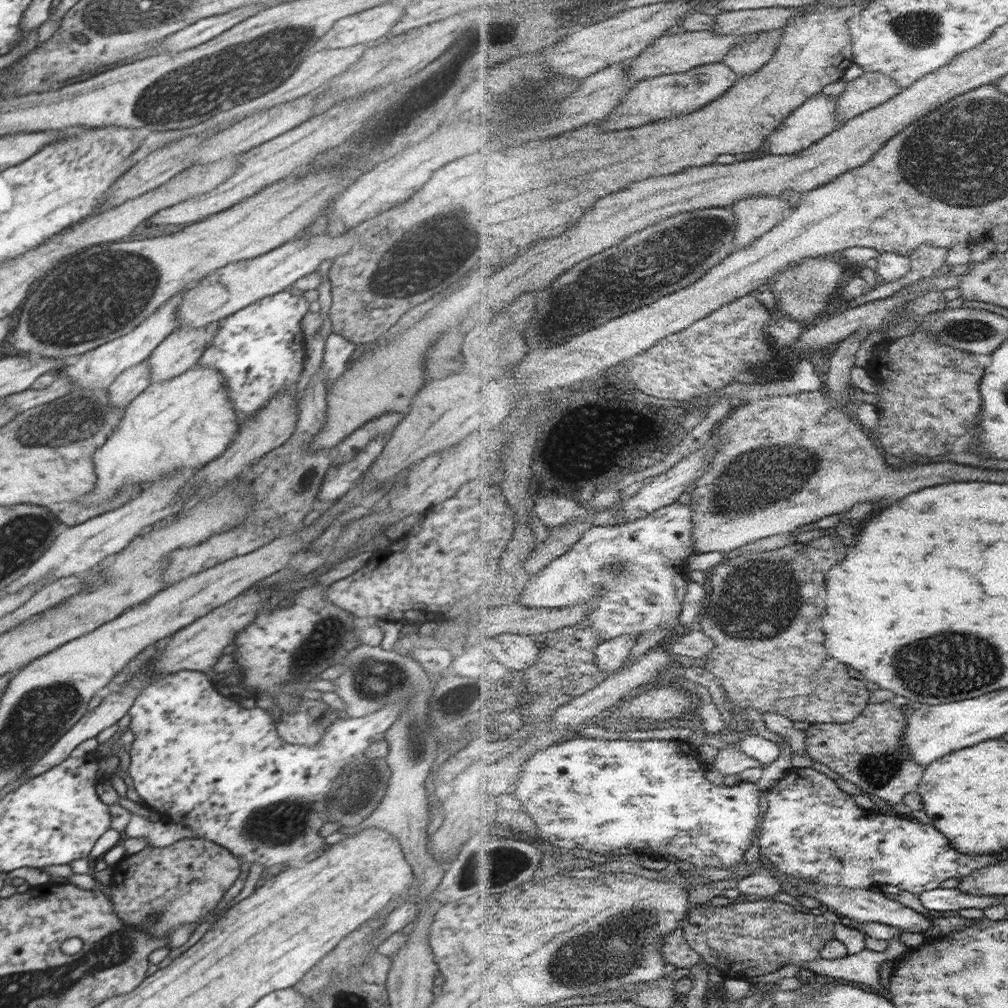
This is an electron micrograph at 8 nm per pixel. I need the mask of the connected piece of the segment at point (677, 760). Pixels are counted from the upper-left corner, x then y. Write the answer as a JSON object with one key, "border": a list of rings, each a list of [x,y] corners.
{"border":[[[568,736],[565,741],[560,741],[544,749],[538,749],[524,764],[523,771],[517,782],[517,796],[524,803],[527,811],[534,817],[544,840],[552,840],[554,844],[562,845],[562,848],[576,848],[579,844],[586,845],[588,850],[594,852],[616,852],[620,848],[642,848],[646,850],[651,847],[651,854],[656,856],[675,856],[679,860],[686,860],[697,866],[697,868],[731,868],[740,866],[746,860],[746,852],[752,848],[758,824],[762,822],[764,814],[760,810],[760,800],[765,796],[760,792],[757,783],[743,781],[735,786],[716,785],[708,780],[706,770],[700,758],[697,757],[695,746],[688,748],[684,742],[678,739],[667,740],[602,740],[586,739],[580,736]]]}

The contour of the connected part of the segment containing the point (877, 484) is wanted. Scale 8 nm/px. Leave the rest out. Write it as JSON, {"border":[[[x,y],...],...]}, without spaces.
{"border":[[[822,391],[818,392],[801,392],[797,395],[781,395],[780,397],[768,397],[760,401],[754,401],[752,403],[744,403],[742,405],[735,405],[735,410],[731,412],[729,416],[723,419],[720,424],[713,431],[713,436],[721,442],[721,448],[719,448],[718,456],[713,462],[713,466],[710,470],[707,470],[706,476],[699,481],[692,494],[692,510],[694,510],[694,540],[695,540],[695,552],[696,553],[708,553],[708,552],[725,552],[729,553],[736,548],[742,548],[746,544],[752,544],[756,540],[763,540],[770,536],[786,533],[787,535],[796,532],[798,528],[806,524],[812,524],[814,522],[820,522],[824,520],[826,516],[834,516],[834,514],[848,513],[854,506],[858,505],[858,502],[878,502],[882,498],[890,498],[894,496],[896,500],[902,500],[906,496],[910,496],[912,492],[918,492],[926,486],[934,486],[934,484],[948,484],[948,482],[965,482],[965,481],[977,481],[982,478],[982,481],[986,481],[986,474],[974,474],[970,466],[958,468],[958,464],[954,464],[952,461],[944,461],[931,463],[926,465],[920,465],[918,469],[903,468],[897,469],[894,466],[888,464],[886,460],[886,454],[883,449],[876,445],[876,441],[871,435],[868,435],[868,430],[860,421],[858,421],[856,415],[852,415],[848,411],[847,407],[838,408],[835,406],[834,399],[831,397],[830,392],[824,394]]]}

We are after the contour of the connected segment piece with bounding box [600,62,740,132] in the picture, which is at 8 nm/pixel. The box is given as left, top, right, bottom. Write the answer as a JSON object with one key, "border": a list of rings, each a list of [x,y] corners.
{"border":[[[714,62],[678,74],[663,74],[656,78],[635,83],[622,106],[606,118],[606,124],[600,124],[608,131],[624,128],[640,128],[663,118],[674,118],[681,114],[690,114],[704,108],[728,93],[740,79],[740,75],[725,62]]]}

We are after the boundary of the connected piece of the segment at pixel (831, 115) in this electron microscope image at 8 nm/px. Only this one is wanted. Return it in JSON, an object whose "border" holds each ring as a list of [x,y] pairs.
{"border":[[[824,93],[809,98],[792,116],[785,120],[778,132],[769,137],[771,153],[774,155],[794,155],[802,153],[825,136],[841,130],[843,120],[839,115],[839,97]]]}

